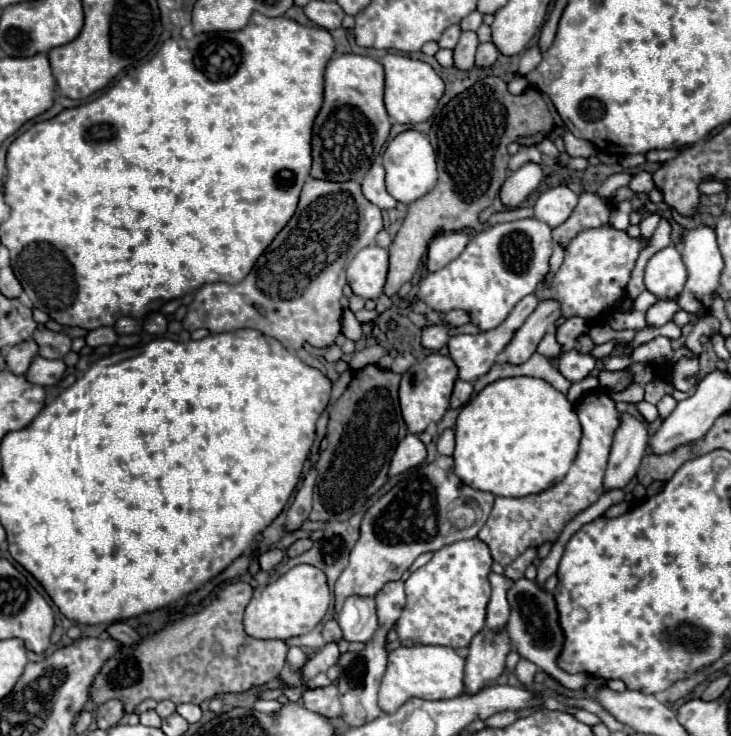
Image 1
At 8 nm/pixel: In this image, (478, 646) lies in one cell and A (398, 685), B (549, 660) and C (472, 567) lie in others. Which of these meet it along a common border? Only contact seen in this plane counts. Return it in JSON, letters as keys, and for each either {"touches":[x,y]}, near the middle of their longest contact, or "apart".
{"A":{"touches":[463,673]},"B":{"touches":[508,638]},"C":{"touches":[473,636]}}

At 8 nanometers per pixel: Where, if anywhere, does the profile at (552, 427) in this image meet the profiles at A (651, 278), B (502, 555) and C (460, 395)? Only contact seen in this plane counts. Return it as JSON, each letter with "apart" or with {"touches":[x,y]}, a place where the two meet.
{"A":"apart","B":{"touches":[564,475]},"C":{"touches":[467,402]}}

